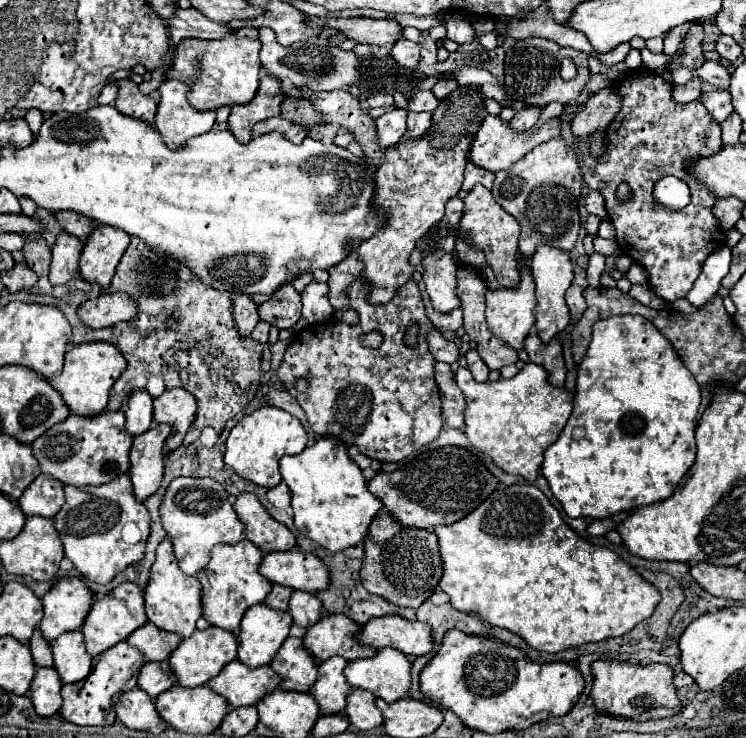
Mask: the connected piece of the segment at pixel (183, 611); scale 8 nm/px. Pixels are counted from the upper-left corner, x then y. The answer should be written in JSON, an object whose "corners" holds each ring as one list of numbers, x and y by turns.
{"corners":[[169,539,161,541,157,547,157,559,151,567,149,583,145,587,145,613,153,625,181,637,189,637,195,631,197,619,201,617,201,583,197,577,189,577,179,569]]}

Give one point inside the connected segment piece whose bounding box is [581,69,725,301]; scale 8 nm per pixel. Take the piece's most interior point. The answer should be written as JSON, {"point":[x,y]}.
{"point":[651,137]}

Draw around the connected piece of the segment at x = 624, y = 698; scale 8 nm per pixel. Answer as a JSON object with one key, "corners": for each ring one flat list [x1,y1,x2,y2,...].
{"corners":[[595,661,591,665,593,671,593,689,591,699,595,701,595,709,605,715,627,717,635,721,663,719,673,717,681,709,681,701,677,699,673,687,673,669,667,665,631,665,619,661]]}

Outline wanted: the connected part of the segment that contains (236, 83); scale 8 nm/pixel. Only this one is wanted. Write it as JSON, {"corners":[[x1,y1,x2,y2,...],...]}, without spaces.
{"corners":[[231,35,227,39,183,39,173,55,173,61,165,73,167,79,183,79,189,83,189,103,197,111,219,109,221,105,249,103,259,87,259,49,261,41,251,37]]}

